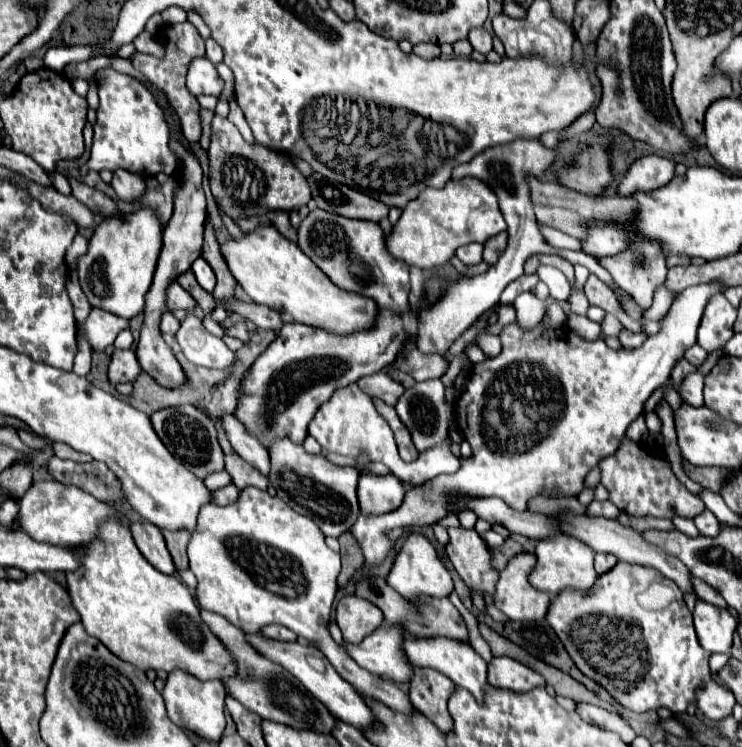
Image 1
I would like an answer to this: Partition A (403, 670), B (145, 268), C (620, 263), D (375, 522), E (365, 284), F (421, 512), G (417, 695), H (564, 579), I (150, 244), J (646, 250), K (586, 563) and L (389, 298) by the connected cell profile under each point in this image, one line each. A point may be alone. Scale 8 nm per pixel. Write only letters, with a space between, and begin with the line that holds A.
A
B I
C J
D F
E L
G
H K

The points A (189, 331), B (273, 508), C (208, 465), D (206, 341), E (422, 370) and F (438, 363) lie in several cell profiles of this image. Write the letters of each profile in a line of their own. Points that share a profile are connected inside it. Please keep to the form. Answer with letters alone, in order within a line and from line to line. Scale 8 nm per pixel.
A D
B
C
E F

